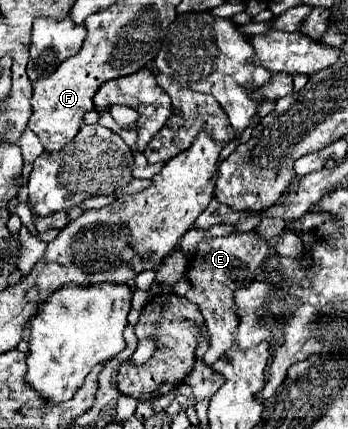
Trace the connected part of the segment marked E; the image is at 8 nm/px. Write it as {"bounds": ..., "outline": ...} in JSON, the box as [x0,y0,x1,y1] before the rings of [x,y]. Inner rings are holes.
{"bounds":[187,229,271,363],"outline":[[[255,229],[251,231],[233,231],[225,237],[201,239],[195,255],[187,263],[187,279],[191,281],[191,289],[187,297],[201,307],[201,313],[207,321],[211,347],[203,355],[205,363],[215,363],[229,345],[233,345],[233,337],[237,337],[239,317],[233,313],[233,289],[241,289],[241,285],[251,285],[255,281],[257,271],[267,261],[271,245],[265,237],[261,237]]]}

